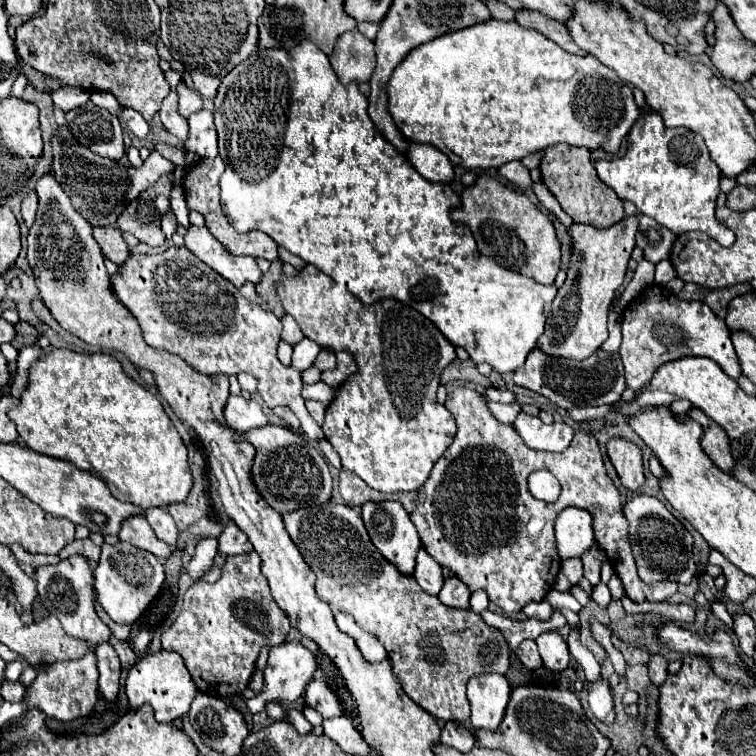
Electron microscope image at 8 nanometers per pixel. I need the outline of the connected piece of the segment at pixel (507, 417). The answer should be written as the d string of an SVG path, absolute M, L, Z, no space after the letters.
M487 401L487 405L489 405L491 413L493 413L501 423L505 423L505 425L513 425L517 413L521 411L521 405L517 405L517 403L499 405L499 403L489 403L489 401Z

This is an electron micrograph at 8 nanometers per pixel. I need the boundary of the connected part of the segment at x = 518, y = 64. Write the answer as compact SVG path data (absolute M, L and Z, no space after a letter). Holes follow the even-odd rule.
M491 19L489 23L483 23L483 25L479 23L479 25L473 25L469 29L459 29L455 33L447 33L443 37L437 37L437 39L409 51L405 55L405 59L395 67L395 71L393 71L393 75L391 75L391 79L387 83L387 101L389 101L387 109L389 109L391 117L393 117L393 121L395 121L395 125L399 127L399 131L403 133L403 137L407 141L431 143L433 147L443 151L453 165L461 165L465 169L501 167L503 163L523 159L525 155L535 153L535 151L543 151L545 147L555 145L555 143L567 143L567 145L573 145L573 147L587 147L591 151L603 149L603 151L607 151L611 155L617 155L619 147L621 147L621 141L625 139L627 131L631 129L631 125L639 117L639 109L637 109L637 105L633 101L631 89L619 81L619 77L617 77L617 73L613 69L599 63L593 55L585 55L585 57L571 55L571 53L563 51L557 43L549 41L545 35L539 35L537 31L525 29L515 21L495 21L495 19ZM617 85L619 85L619 95L613 93L613 87L617 87Z

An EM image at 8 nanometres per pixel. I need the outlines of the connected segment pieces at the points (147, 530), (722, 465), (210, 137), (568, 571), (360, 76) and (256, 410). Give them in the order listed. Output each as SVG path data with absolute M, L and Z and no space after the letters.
M145 517L125 519L125 523L119 531L119 539L127 541L143 551L153 553L157 559L163 559L163 561L171 555L171 547L167 547L161 539L157 539L157 535L153 533L153 529Z
M691 409L687 415L691 415L695 421L699 421L703 425L703 449L707 451L707 455L711 457L711 461L725 473L731 473L735 467L735 459L731 455L731 445L729 445L729 437L725 433L725 429L715 423L713 419L709 419L701 409Z
M201 109L187 119L189 123L189 139L187 143L193 145L193 153L199 157L217 157L217 131L213 123L213 111Z
M567 559L561 563L561 571L567 575L567 579L571 583L577 583L581 577L583 577L583 565L581 565L581 559Z
M357 29L347 31L337 39L337 45L329 55L329 61L337 79L343 85L351 81L355 83L369 81L371 71L375 69L373 41L363 37Z
M231 395L227 399L223 417L225 417L225 425L239 433L267 423L267 417L261 411L259 403L255 403L253 399L243 399L243 397L235 397L235 395Z

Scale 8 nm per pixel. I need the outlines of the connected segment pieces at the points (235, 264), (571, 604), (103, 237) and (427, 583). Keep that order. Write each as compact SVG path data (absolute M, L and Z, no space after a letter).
M189 227L185 235L185 245L195 257L207 263L215 273L233 283L237 289L245 283L257 285L261 281L261 271L255 259L247 259L247 255L233 257L227 249L219 245L219 241L207 231L207 227Z
M552 588L546 596L546 600L553 607L567 607L567 609L573 609L575 613L579 613L581 605L577 603L577 599L569 592L559 592Z
M97 227L97 229L93 229L93 237L99 243L103 255L109 261L113 261L115 265L123 265L129 259L131 251L129 251L129 247L127 247L127 243L125 243L125 239L123 239L119 229Z
M419 551L417 553L417 567L415 567L415 581L421 585L423 591L427 591L429 595L439 595L441 587L443 587L443 575L441 575L441 565L435 563L435 559L431 559L427 555L427 551Z

